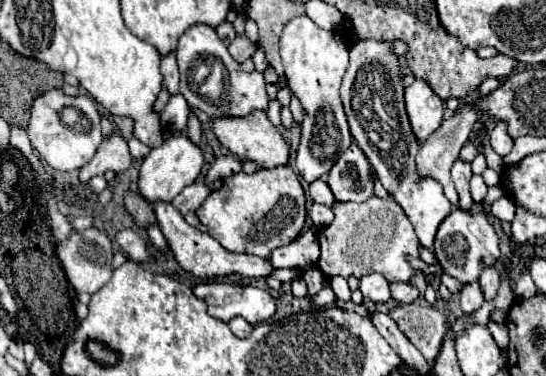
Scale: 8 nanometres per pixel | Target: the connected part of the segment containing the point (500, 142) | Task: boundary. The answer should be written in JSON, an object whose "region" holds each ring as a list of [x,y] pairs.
{"region":[[[496,123],[492,135],[490,135],[490,145],[498,155],[508,155],[514,147],[514,141],[510,139],[510,135],[506,133],[506,125],[504,123]]]}

